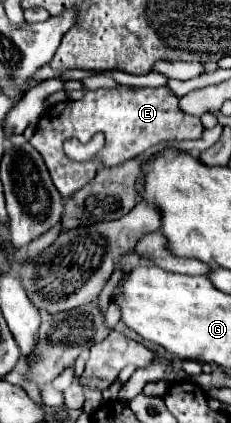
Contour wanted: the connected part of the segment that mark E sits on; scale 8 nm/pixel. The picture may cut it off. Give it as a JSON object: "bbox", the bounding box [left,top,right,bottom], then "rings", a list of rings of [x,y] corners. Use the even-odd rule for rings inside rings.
{"bbox":[31,85,203,199],"rings":[[[119,85],[117,89],[97,89],[85,91],[83,99],[79,101],[63,101],[51,105],[43,111],[35,133],[31,137],[31,145],[43,155],[45,165],[51,173],[51,179],[61,193],[63,199],[71,197],[75,191],[85,187],[101,169],[117,167],[149,147],[163,143],[163,141],[181,141],[181,139],[199,139],[203,133],[203,125],[199,117],[191,117],[179,111],[179,97],[175,97],[167,87],[125,87]],[[95,133],[105,135],[103,149],[89,161],[77,163],[71,161],[63,153],[63,143],[71,137],[79,141],[89,141]]]}

